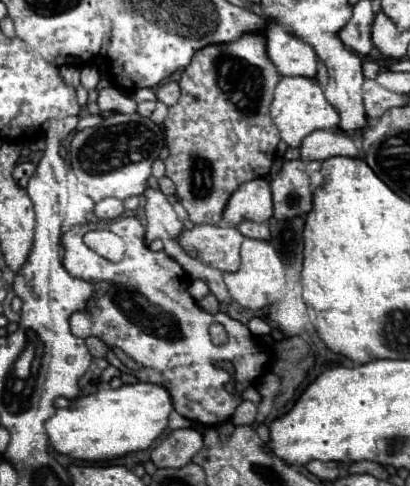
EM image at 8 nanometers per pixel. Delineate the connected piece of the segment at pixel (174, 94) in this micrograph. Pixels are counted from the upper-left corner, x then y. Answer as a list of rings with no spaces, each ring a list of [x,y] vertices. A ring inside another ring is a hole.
[[[165,81],[155,89],[155,95],[165,105],[173,105],[179,99],[179,85],[175,81]]]

